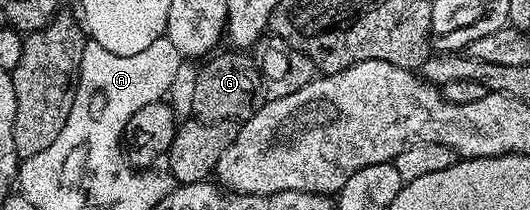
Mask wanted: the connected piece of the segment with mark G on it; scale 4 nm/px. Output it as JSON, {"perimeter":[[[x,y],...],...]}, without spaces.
{"perimeter":[[[236,49],[227,50],[221,50],[207,60],[209,63],[197,73],[196,84],[192,87],[191,114],[195,118],[203,119],[205,123],[249,119],[265,98],[262,76],[253,56]]]}

